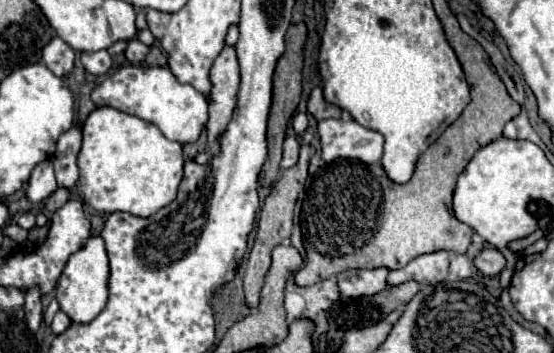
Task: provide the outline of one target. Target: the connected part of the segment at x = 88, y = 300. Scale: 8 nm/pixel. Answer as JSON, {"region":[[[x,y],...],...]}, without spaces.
{"region":[[[91,237],[87,241],[87,245],[79,251],[79,253],[73,253],[59,277],[59,283],[57,283],[57,301],[59,301],[59,309],[71,319],[71,323],[89,323],[93,321],[101,309],[105,307],[107,299],[109,299],[109,259],[107,259],[107,251],[105,251],[105,243],[101,237]]]}

